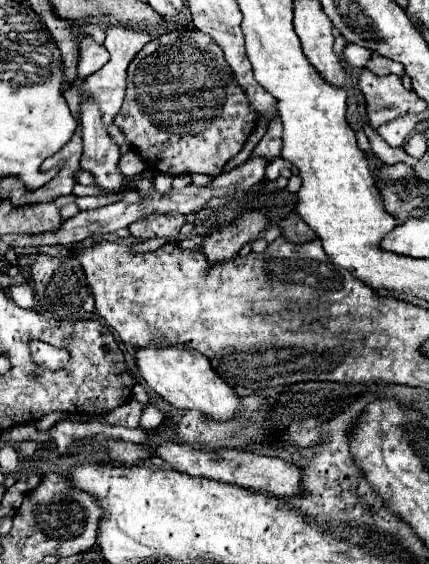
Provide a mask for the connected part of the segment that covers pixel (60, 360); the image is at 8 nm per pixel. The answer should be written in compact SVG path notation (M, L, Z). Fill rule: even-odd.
M31 342L31 356L39 366L57 370L69 362L69 352L63 348L49 346L45 342Z

